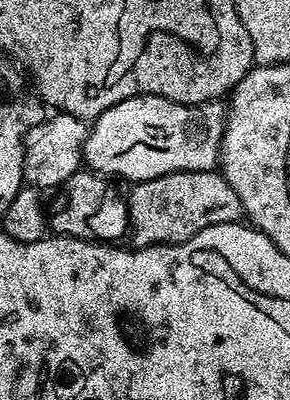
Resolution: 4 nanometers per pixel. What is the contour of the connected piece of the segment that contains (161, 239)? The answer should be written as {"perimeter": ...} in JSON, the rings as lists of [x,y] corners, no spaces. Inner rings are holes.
{"perimeter":[[[178,171],[155,177],[149,181],[137,181],[131,186],[128,199],[128,227],[131,244],[177,245],[218,223],[240,221],[244,208],[223,173],[206,171]]]}

